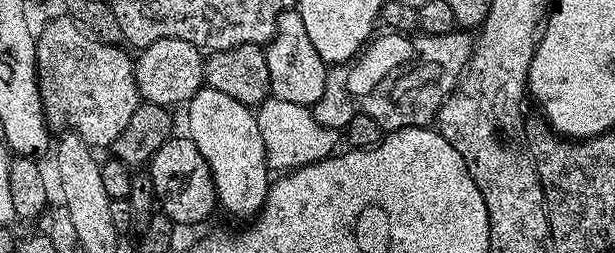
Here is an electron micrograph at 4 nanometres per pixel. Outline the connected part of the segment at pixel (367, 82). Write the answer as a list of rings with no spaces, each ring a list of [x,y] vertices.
[[[385,32],[382,38],[374,37],[352,62],[334,65],[325,75],[323,96],[311,107],[315,120],[319,120],[319,124],[324,126],[343,128],[355,116],[362,114],[374,118],[385,132],[402,130],[408,126],[429,126],[436,119],[442,104],[456,90],[457,81],[465,73],[465,68],[473,57],[475,42],[465,32],[420,37]]]

